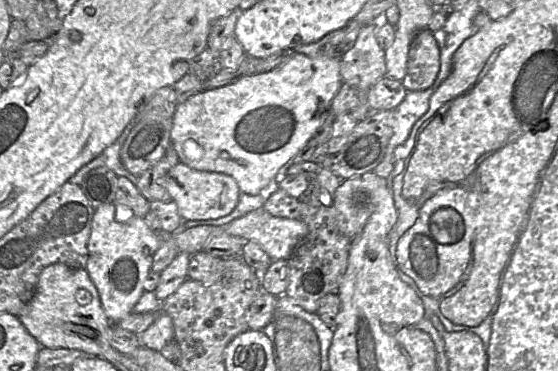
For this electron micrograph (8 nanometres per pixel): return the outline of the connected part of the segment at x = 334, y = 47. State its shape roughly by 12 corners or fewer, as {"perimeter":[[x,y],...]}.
{"perimeter":[[352,19],[341,29],[291,52],[340,59],[364,25]]}

